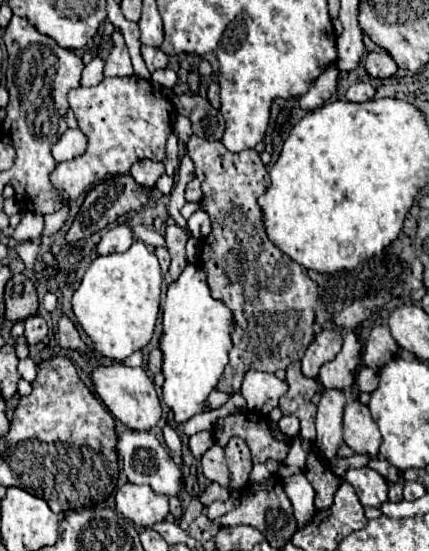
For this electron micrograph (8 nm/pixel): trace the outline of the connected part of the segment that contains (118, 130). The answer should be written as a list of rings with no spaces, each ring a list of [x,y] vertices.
[[[126,76],[126,78],[104,78],[98,86],[80,86],[68,92],[68,102],[72,112],[76,114],[78,128],[88,140],[86,152],[82,156],[76,156],[68,162],[58,162],[56,168],[50,174],[50,182],[56,186],[60,200],[64,206],[70,206],[76,202],[78,196],[86,194],[96,182],[108,178],[108,176],[120,176],[128,174],[132,164],[140,160],[154,160],[154,162],[166,162],[166,140],[172,134],[174,120],[176,120],[176,108],[168,94],[164,94],[160,88],[154,88],[150,80],[138,78],[138,76]]]

